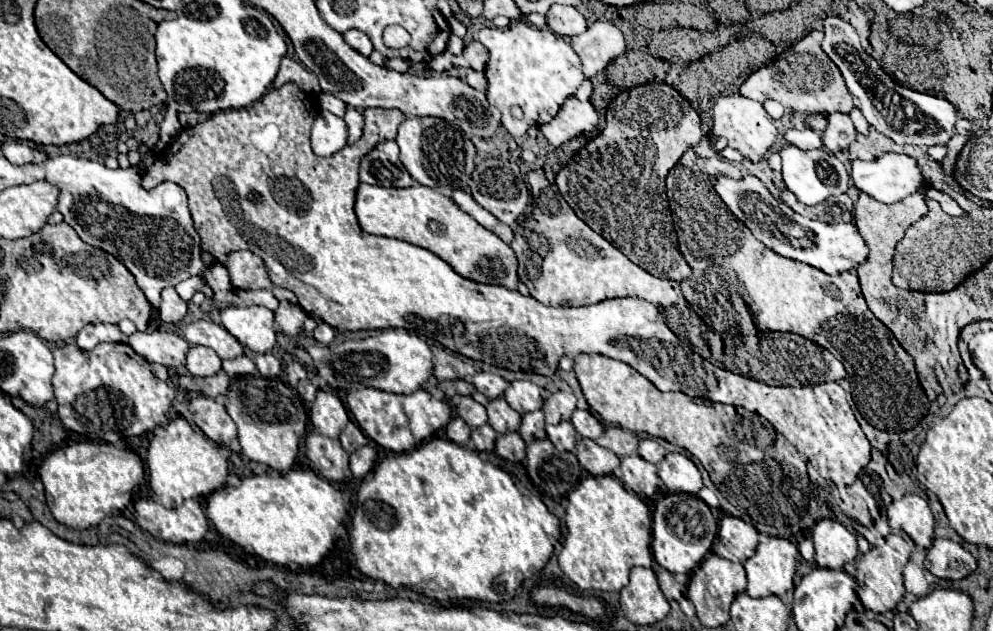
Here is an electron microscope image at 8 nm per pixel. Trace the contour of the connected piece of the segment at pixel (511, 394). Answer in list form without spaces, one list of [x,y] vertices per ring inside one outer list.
[[[513,381],[513,383],[509,383],[507,391],[503,393],[507,403],[521,415],[535,411],[535,409],[541,409],[547,395],[549,393],[545,389],[537,387],[531,381]]]

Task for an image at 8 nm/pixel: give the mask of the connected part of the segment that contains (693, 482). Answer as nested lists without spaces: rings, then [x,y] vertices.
[[[667,453],[659,463],[659,477],[669,493],[699,493],[703,487],[701,473],[695,463],[681,453]]]

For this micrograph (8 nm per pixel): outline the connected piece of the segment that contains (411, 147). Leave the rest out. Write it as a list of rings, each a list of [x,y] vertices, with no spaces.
[[[409,117],[399,125],[399,135],[395,141],[401,149],[401,163],[421,185],[427,185],[443,195],[453,195],[457,189],[469,189],[477,149],[459,127],[449,125],[439,117]]]

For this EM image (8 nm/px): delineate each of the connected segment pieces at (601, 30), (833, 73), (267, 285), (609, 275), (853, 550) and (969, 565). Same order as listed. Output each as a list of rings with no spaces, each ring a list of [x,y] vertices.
[[[603,23],[603,27],[589,27],[585,33],[571,37],[571,47],[581,57],[585,75],[575,96],[580,101],[588,101],[593,89],[591,79],[599,71],[603,71],[615,57],[625,53],[623,33],[615,25]]]
[[[811,31],[807,37],[803,37],[793,47],[785,49],[773,63],[761,67],[755,71],[739,89],[739,93],[747,99],[755,99],[763,103],[765,99],[775,99],[783,107],[789,107],[795,113],[849,113],[853,105],[853,95],[847,91],[847,85],[843,81],[841,71],[837,65],[827,57],[827,53],[821,49],[823,33]]]
[[[253,251],[231,253],[227,257],[227,271],[229,271],[233,287],[239,287],[239,289],[269,289],[269,291],[273,291],[273,295],[279,301],[287,299],[291,303],[297,303],[297,299],[291,291],[271,283],[263,259]]]
[[[529,171],[527,183],[531,185],[535,221],[525,221],[515,229],[511,247],[519,259],[519,277],[529,287],[531,297],[545,305],[595,305],[605,299],[641,297],[659,307],[669,329],[681,341],[689,343],[695,351],[709,351],[699,331],[701,319],[685,301],[677,281],[653,277],[631,263],[619,249],[575,215],[557,185],[549,183],[545,175]]]
[[[821,519],[812,530],[815,541],[815,561],[819,567],[841,569],[859,555],[857,539],[839,521]]]
[[[935,539],[927,551],[925,567],[943,579],[963,579],[977,569],[975,557],[951,539]]]

